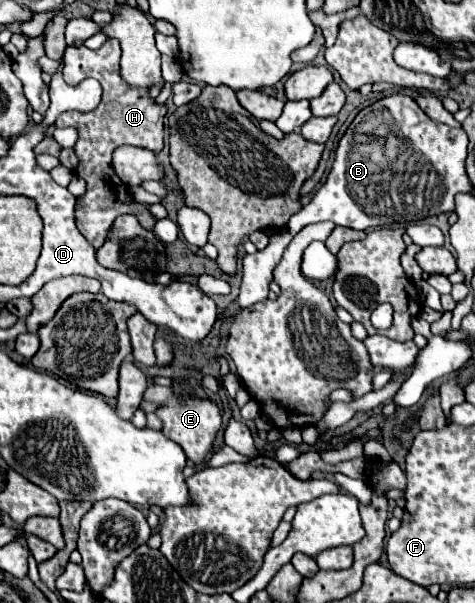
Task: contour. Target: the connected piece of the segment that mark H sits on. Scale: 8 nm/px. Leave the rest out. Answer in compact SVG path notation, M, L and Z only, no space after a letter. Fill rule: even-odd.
M109 38L97 51L87 49L85 45L77 47L67 47L63 55L63 79L67 85L79 85L87 77L95 77L101 87L103 87L103 97L97 107L91 113L79 113L79 111L65 111L57 117L57 127L75 127L79 131L79 139L75 143L75 155L79 159L75 167L75 175L85 179L87 191L77 197L75 203L75 223L77 229L87 237L87 241L99 249L109 231L113 221L119 215L131 213L139 219L139 223L147 229L153 231L157 219L149 213L147 205L141 205L133 199L129 193L127 185L117 177L113 165L111 165L111 155L119 145L133 145L133 147L143 147L153 153L163 149L163 119L167 113L165 103L157 103L155 99L149 97L149 89L141 87L131 87L123 81L120 71L121 48L120 43L115 38Z

